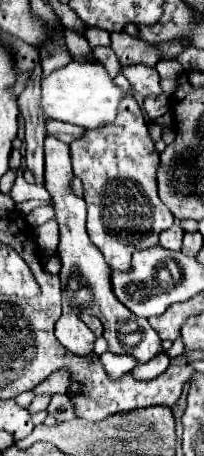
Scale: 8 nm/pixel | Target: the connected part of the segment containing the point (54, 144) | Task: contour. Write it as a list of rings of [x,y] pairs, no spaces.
[[[52,134],[44,140],[44,154],[46,154],[46,190],[52,196],[52,204],[56,208],[58,226],[60,226],[60,280],[62,280],[62,312],[70,314],[72,306],[74,312],[98,316],[104,324],[104,338],[108,342],[108,352],[112,354],[130,354],[136,358],[138,364],[146,364],[156,358],[162,348],[162,340],[158,338],[156,330],[148,324],[146,318],[134,316],[126,306],[114,300],[110,292],[110,268],[102,256],[102,252],[90,242],[86,232],[86,202],[84,198],[72,194],[72,164],[70,164],[70,146],[54,138]]]

